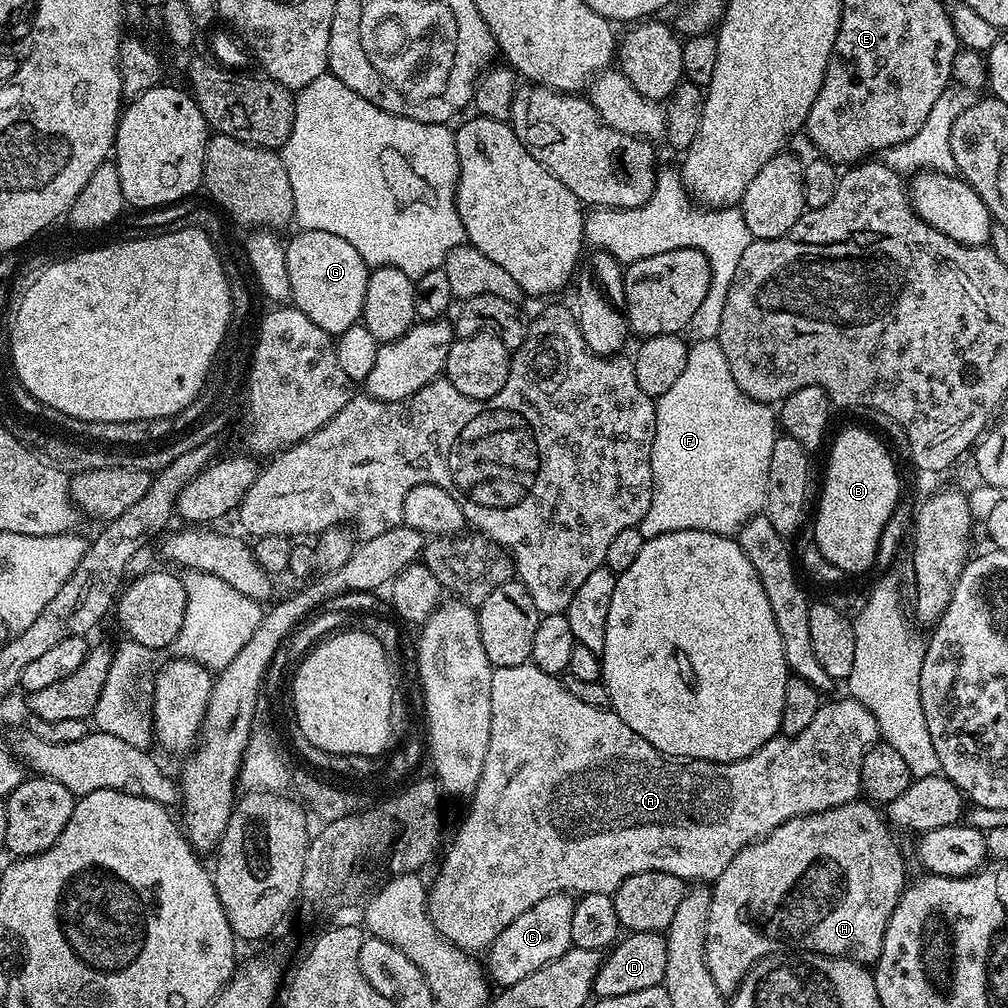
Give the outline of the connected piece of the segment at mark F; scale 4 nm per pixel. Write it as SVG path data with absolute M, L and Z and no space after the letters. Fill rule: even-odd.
M719 339L698 340L689 347L686 354L686 367L682 374L674 381L670 390L662 394L656 400L656 433L654 434L654 446L652 447L652 501L650 510L642 518L639 530L645 540L661 536L667 532L678 530L702 530L713 532L719 536L732 536L739 533L740 527L750 517L763 513L766 502L766 486L770 474L770 454L774 451L774 442L778 435L778 412L773 405L763 404L738 390L738 382L734 382L734 374L730 374L730 365L726 362L726 354L722 354L722 346Z

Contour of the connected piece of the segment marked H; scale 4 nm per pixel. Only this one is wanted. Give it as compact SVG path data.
M857 798L850 801L849 804L834 806L830 810L822 810L818 814L796 816L792 820L782 822L782 826L774 829L769 836L755 840L753 844L742 849L730 862L730 866L726 866L726 870L722 870L722 874L711 885L712 901L710 902L710 918L706 930L704 953L706 954L706 966L710 970L710 978L714 978L714 986L718 986L720 992L731 994L736 991L744 975L757 962L764 960L767 956L784 954L789 950L817 952L823 956L843 956L844 959L853 960L856 964L875 965L876 959L882 954L882 938L886 934L886 926L906 887L904 856L900 853L900 848L896 845L892 834L894 834L893 829L882 815L881 809L875 803Z

